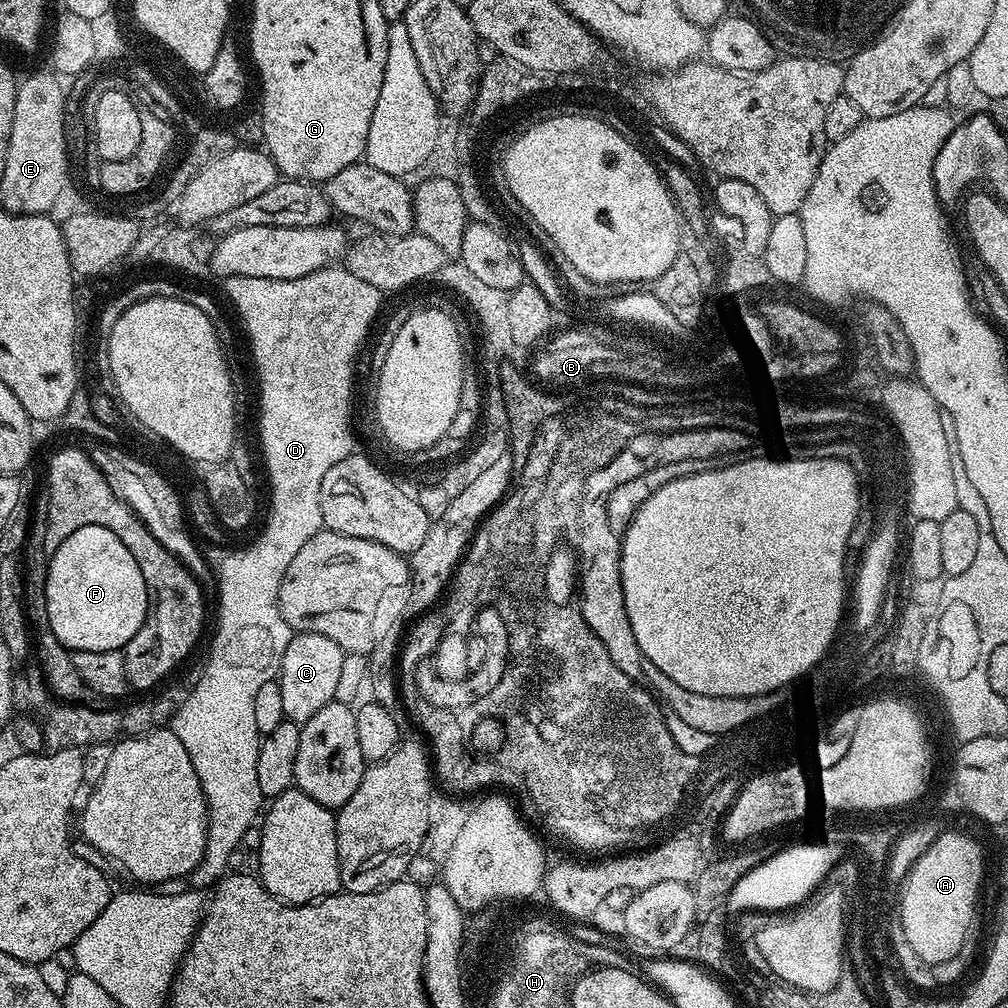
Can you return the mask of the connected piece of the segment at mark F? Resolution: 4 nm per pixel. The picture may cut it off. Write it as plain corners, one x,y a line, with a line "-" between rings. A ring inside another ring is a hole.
82,526
57,548
45,580
46,614
58,642
73,653
114,651
138,634
148,613
148,587
134,562
134,554
122,546
122,538
106,526

